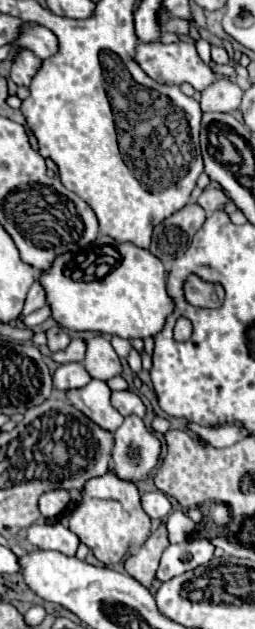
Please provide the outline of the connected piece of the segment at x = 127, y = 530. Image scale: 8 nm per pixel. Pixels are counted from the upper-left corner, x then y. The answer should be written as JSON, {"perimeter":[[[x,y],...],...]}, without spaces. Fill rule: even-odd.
{"perimeter":[[[107,472],[99,478],[89,478],[81,490],[81,500],[69,518],[69,530],[89,546],[95,558],[107,566],[123,560],[131,546],[141,546],[151,534],[151,518],[141,506],[141,494],[135,482],[121,480],[115,472]]]}

